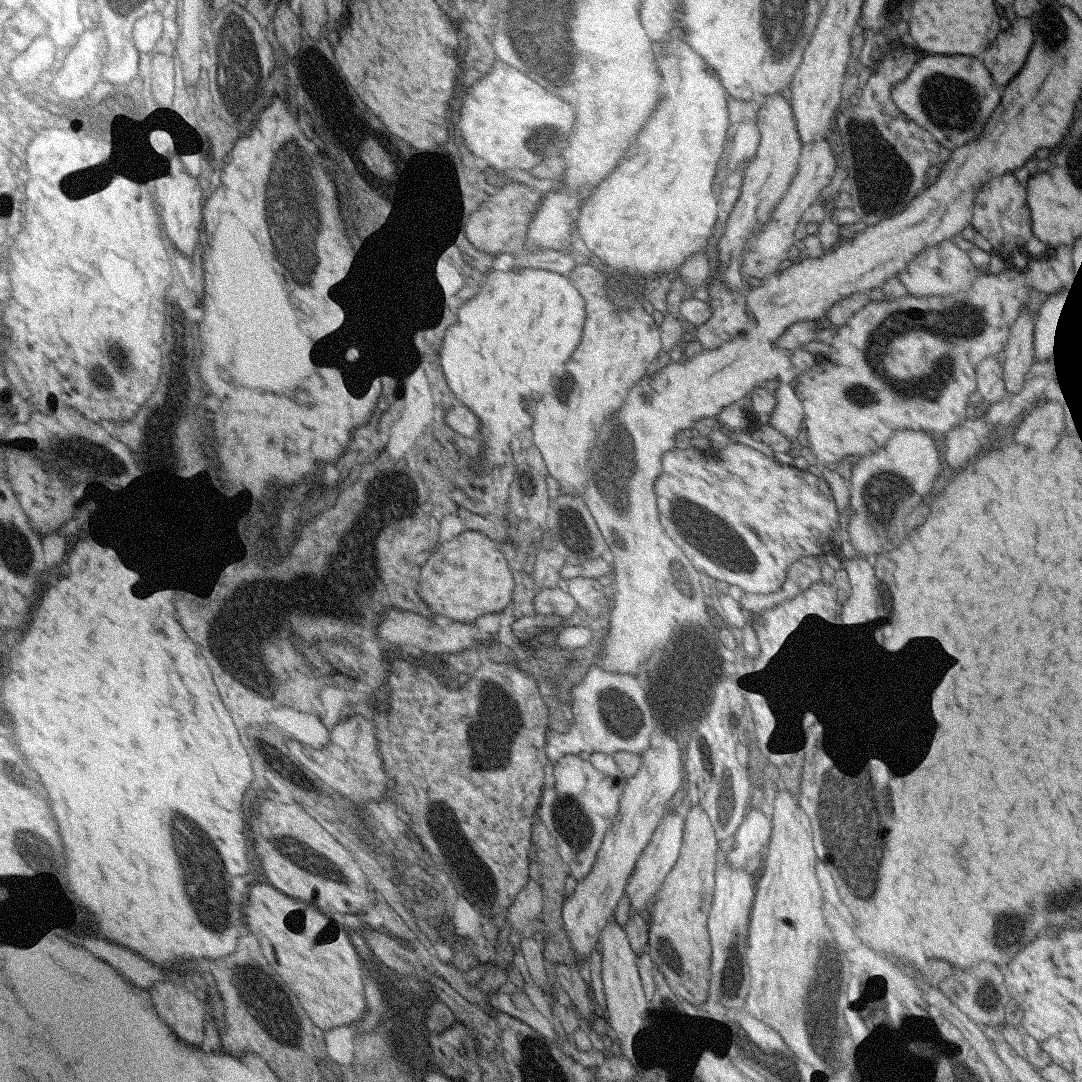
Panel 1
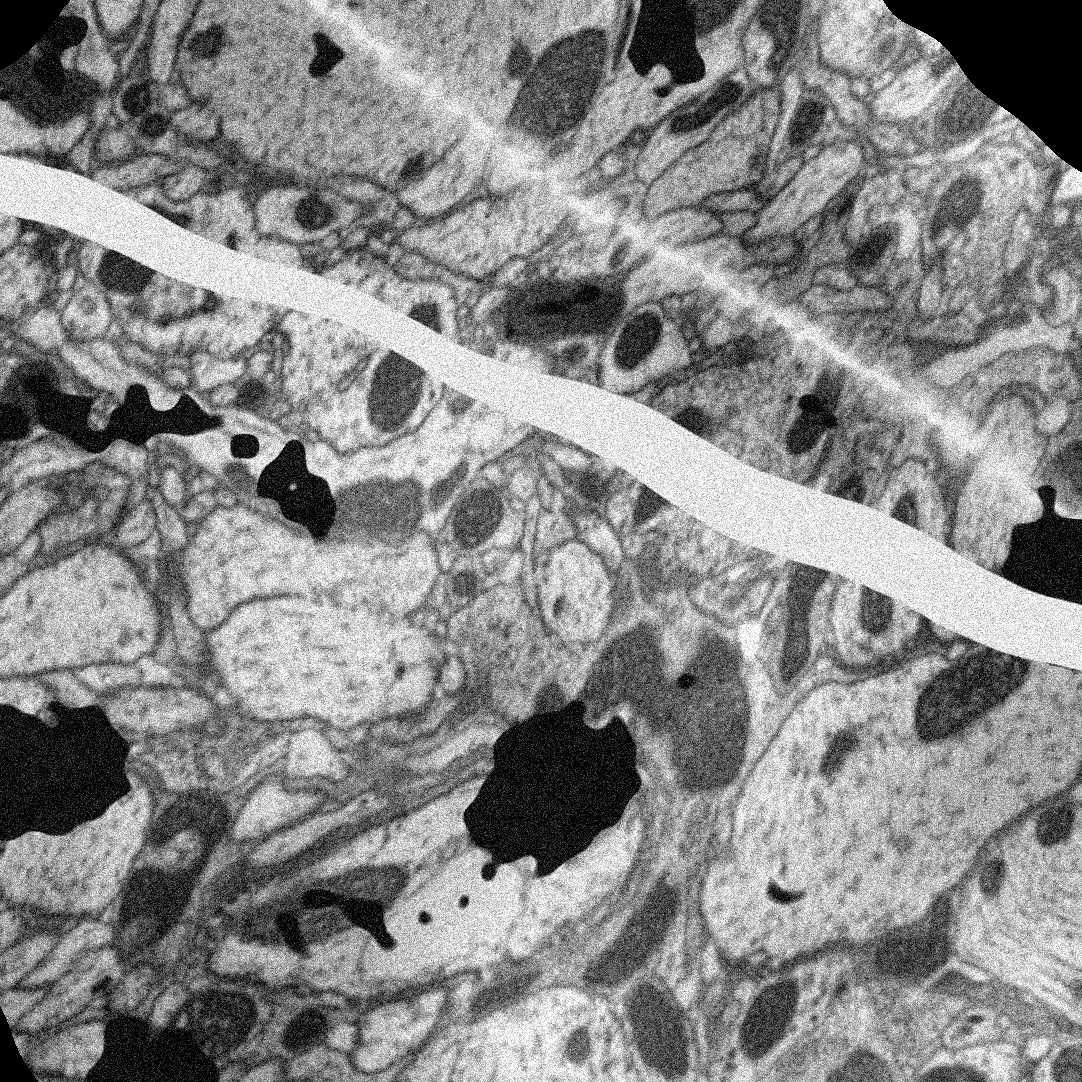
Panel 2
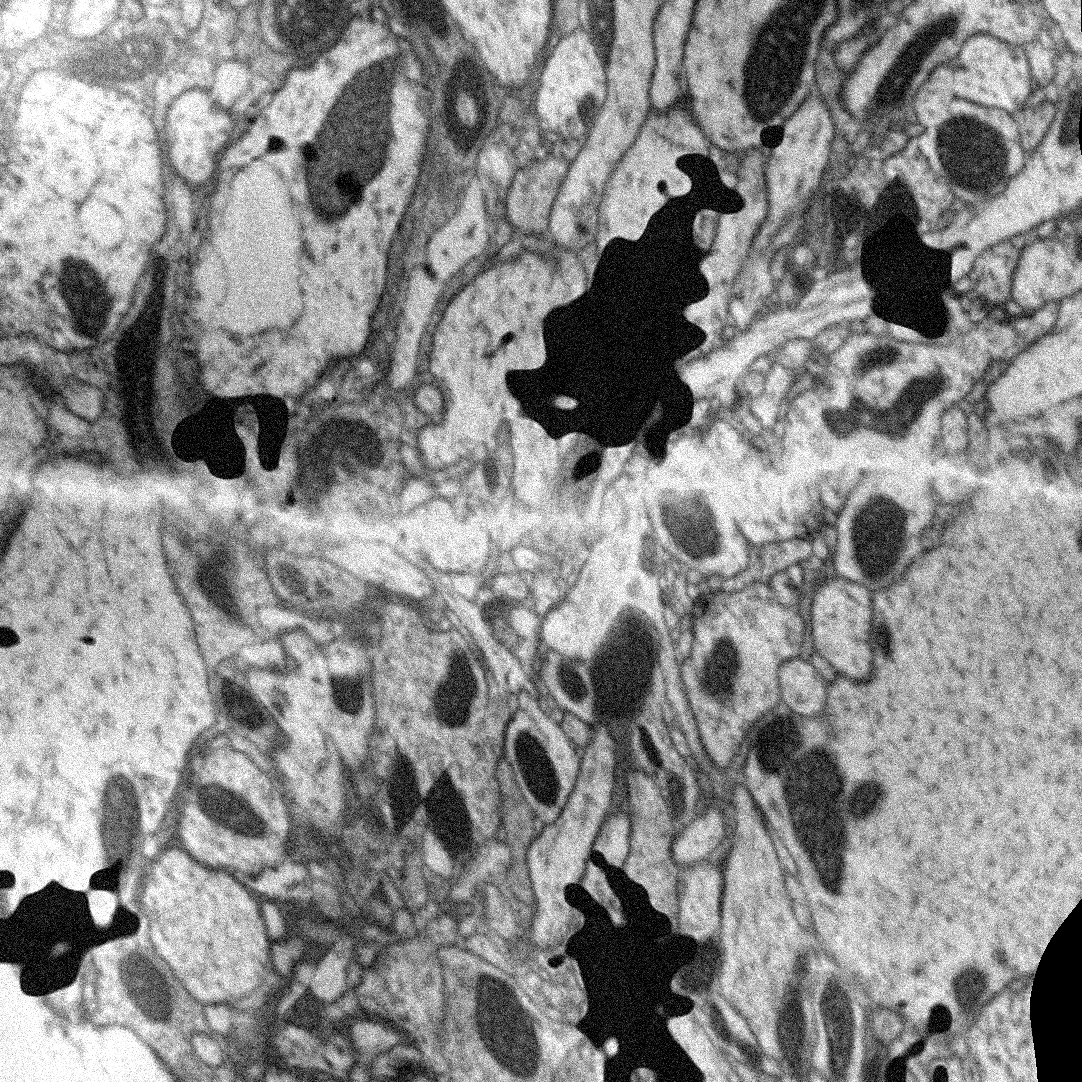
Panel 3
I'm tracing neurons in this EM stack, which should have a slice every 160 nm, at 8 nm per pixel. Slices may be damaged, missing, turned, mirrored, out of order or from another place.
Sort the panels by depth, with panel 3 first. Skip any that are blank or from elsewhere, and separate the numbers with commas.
3, 1, 2

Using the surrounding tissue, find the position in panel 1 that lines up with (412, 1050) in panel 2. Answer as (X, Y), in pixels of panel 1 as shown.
(146, 215)

